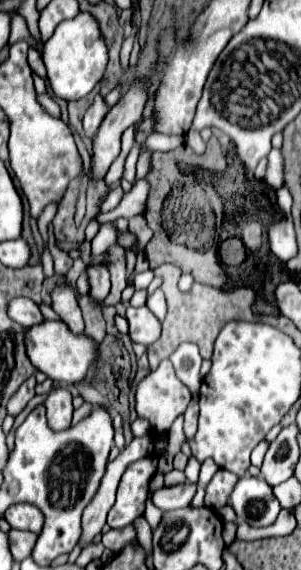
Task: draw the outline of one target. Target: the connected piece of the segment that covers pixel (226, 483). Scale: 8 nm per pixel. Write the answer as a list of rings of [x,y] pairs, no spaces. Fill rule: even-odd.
[[[218,470],[210,484],[206,486],[206,506],[212,510],[220,510],[222,506],[226,506],[236,482],[238,482],[236,474],[228,470]]]

